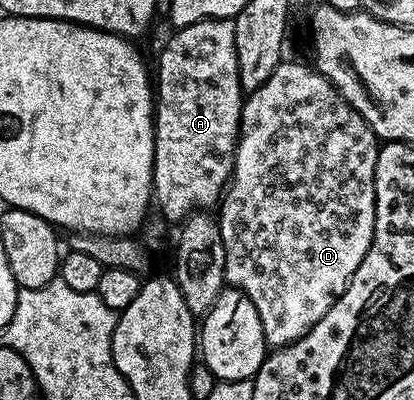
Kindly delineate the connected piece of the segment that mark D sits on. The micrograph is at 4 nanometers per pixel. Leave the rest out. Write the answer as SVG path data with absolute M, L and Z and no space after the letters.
M284 60L279 67L261 84L261 88L250 91L246 95L243 104L243 115L239 121L239 141L235 144L235 163L231 169L231 177L221 195L218 203L217 221L221 232L221 244L225 244L225 276L224 283L236 290L243 290L249 300L253 300L253 308L257 308L257 316L261 316L261 332L265 332L265 340L268 347L278 348L293 344L345 292L349 280L353 280L353 272L365 260L365 252L369 252L373 240L373 228L375 227L375 173L377 172L377 156L381 142L376 138L373 128L357 110L345 101L343 96L336 92L335 86L314 65L303 62L290 62Z

